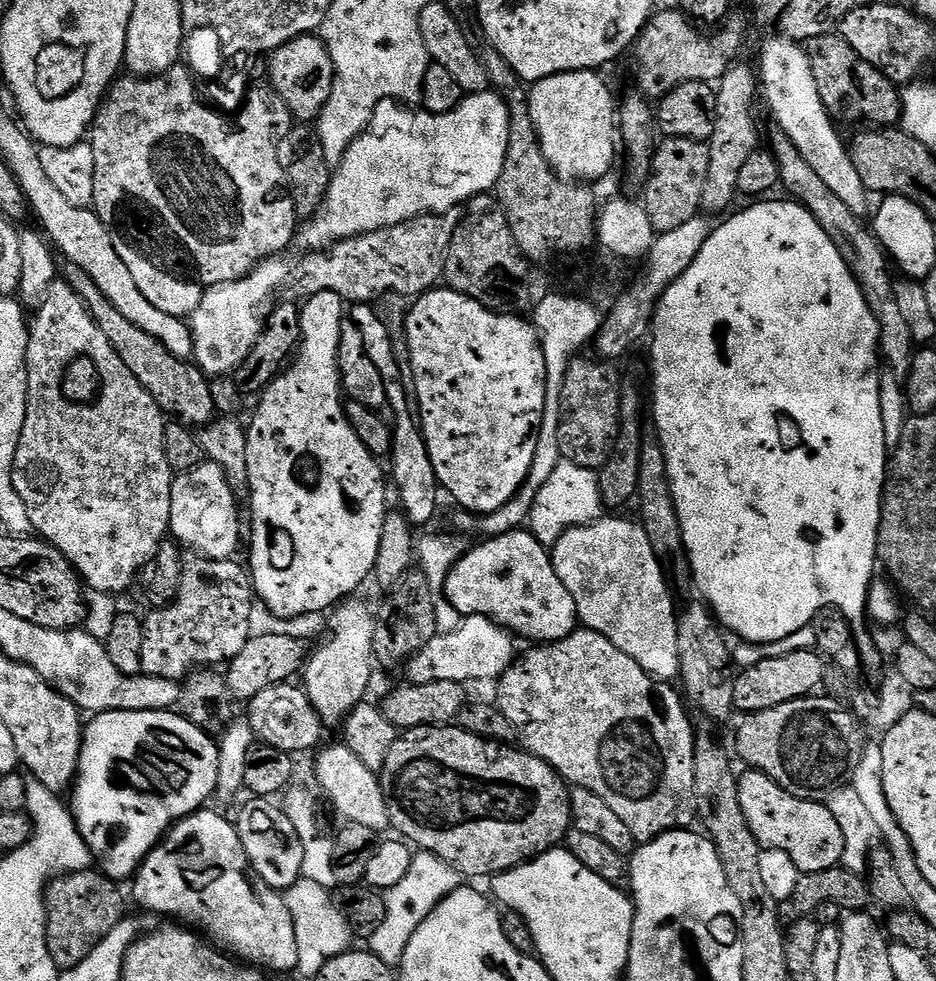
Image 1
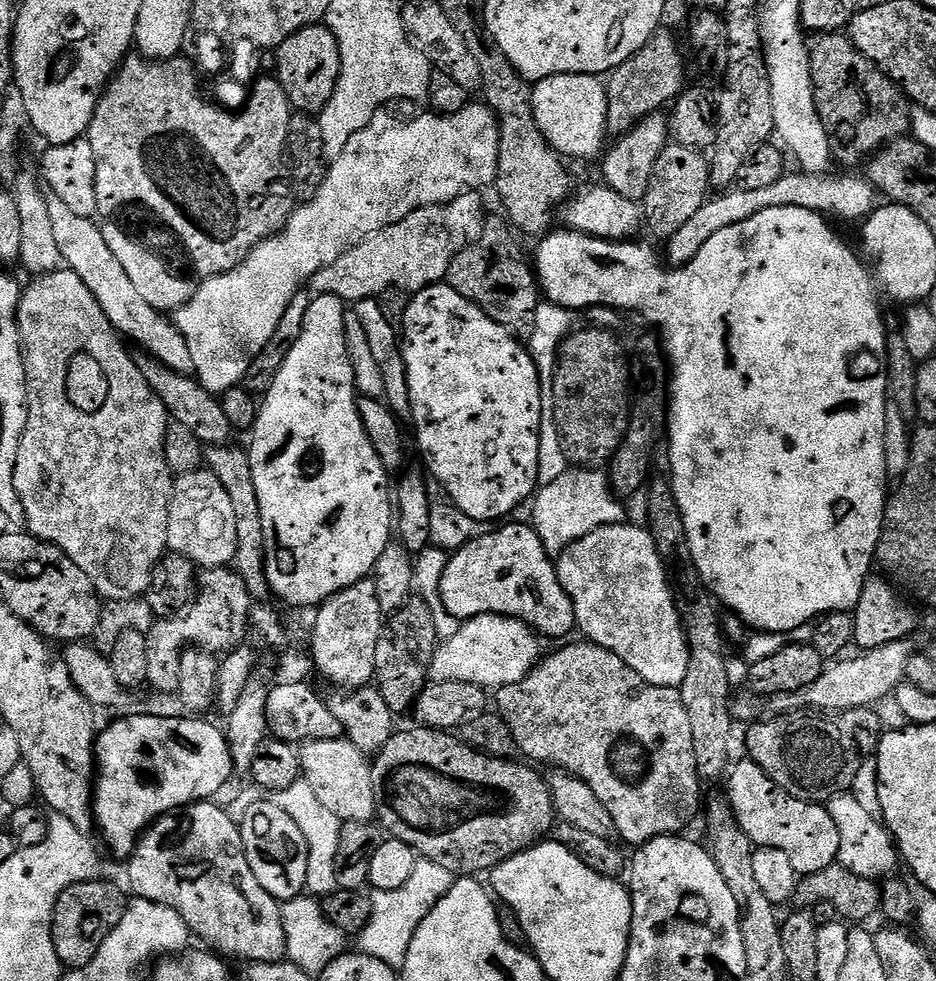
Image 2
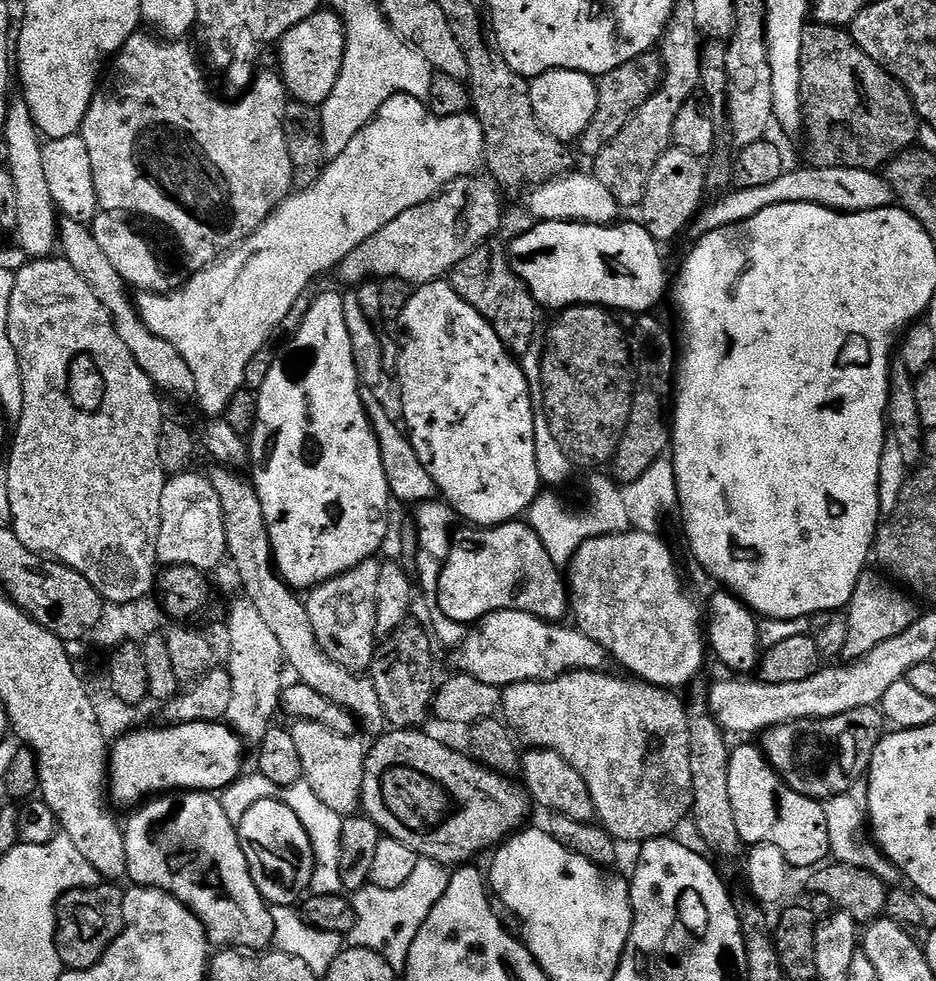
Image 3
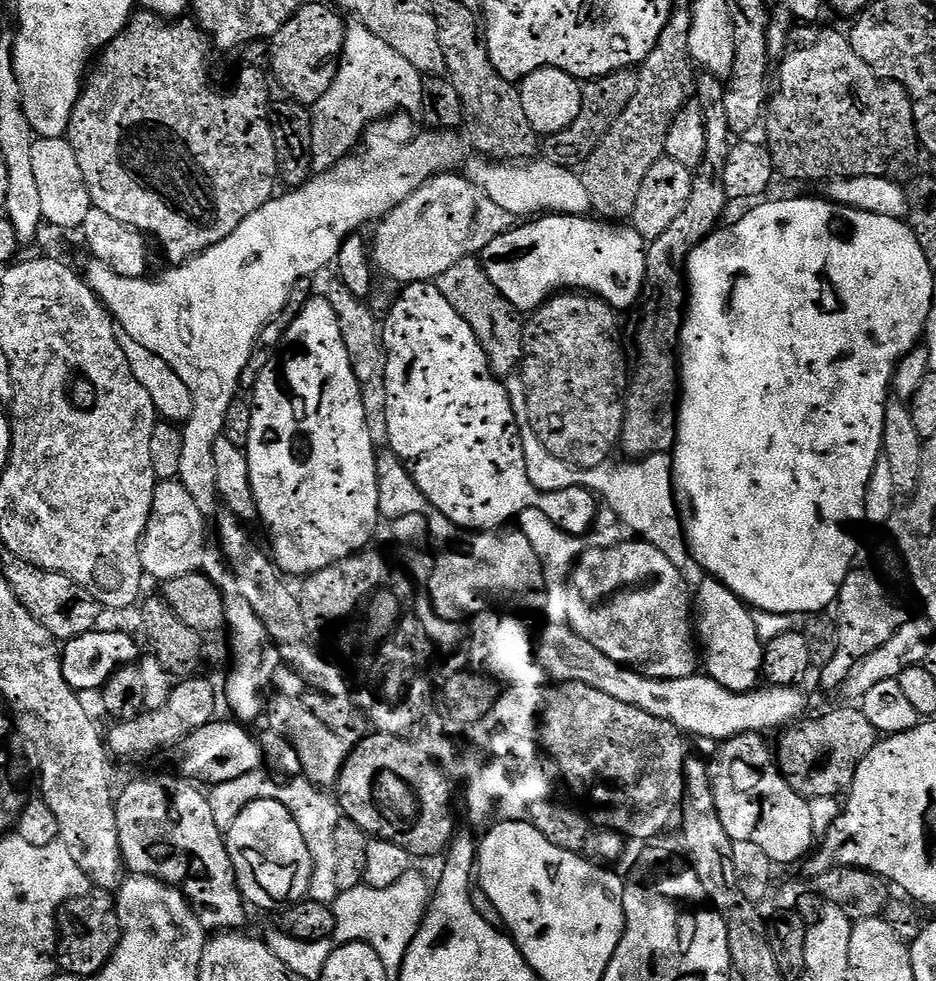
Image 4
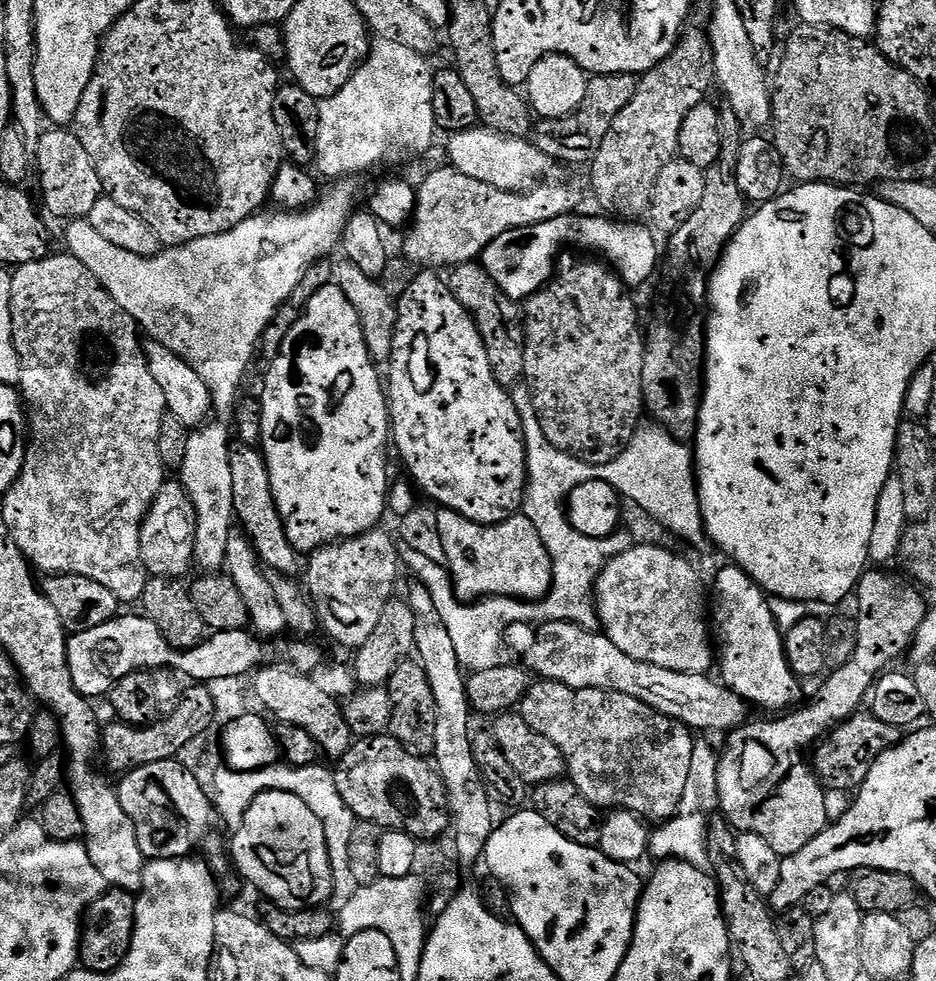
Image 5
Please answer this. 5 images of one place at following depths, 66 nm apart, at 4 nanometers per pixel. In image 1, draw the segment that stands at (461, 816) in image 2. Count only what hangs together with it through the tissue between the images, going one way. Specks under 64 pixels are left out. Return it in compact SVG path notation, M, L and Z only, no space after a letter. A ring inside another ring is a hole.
M459 726L410 728L403 734L397 735L394 746L390 746L390 754L386 756L384 770L379 773L381 788L384 791L386 806L390 814L391 827L393 829L397 828L401 832L399 835L409 845L415 846L421 852L429 852L438 858L442 858L442 862L454 866L454 870L458 870L461 877L464 878L468 878L468 876L491 878L497 876L499 872L505 872L511 868L517 868L520 864L526 864L528 861L541 856L544 852L552 851L553 848L561 847L573 827L572 794L569 785L545 760L538 758L530 751L512 747L516 746L497 744L494 740L483 740L478 734L470 734L465 728Z

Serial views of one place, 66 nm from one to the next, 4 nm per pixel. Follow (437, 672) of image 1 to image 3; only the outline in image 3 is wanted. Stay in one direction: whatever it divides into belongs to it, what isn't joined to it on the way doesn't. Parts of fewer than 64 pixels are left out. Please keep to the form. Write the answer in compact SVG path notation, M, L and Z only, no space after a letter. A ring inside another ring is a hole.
M518 610L491 612L479 621L478 629L469 631L463 643L455 649L456 664L465 676L505 689L509 684L527 680L553 680L564 672L595 672L609 663L610 657L598 642L575 627L563 628L560 622L539 620L534 614Z

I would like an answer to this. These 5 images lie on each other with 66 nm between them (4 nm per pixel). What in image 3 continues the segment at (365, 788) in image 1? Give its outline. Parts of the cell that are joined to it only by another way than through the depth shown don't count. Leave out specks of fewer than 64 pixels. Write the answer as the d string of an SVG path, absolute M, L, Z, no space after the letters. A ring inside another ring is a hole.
M312 720L295 721L290 728L294 746L301 755L304 779L313 792L330 808L347 818L361 807L360 794L365 774L365 745L357 737L336 735Z

